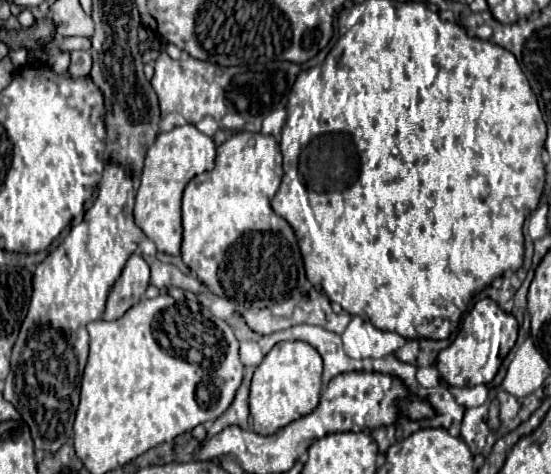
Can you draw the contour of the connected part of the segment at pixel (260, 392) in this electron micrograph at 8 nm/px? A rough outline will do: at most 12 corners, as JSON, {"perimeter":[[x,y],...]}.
{"perimeter":[[276,343],[250,387],[252,429],[272,435],[318,407],[322,357]]}

